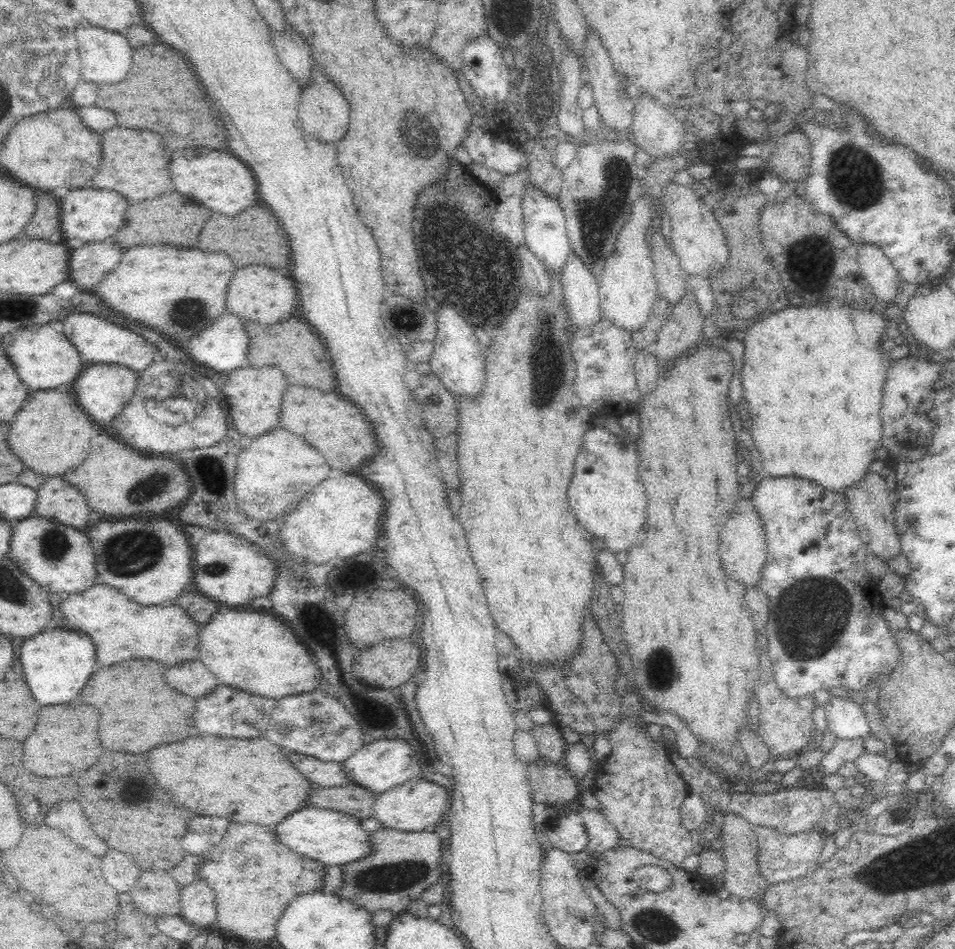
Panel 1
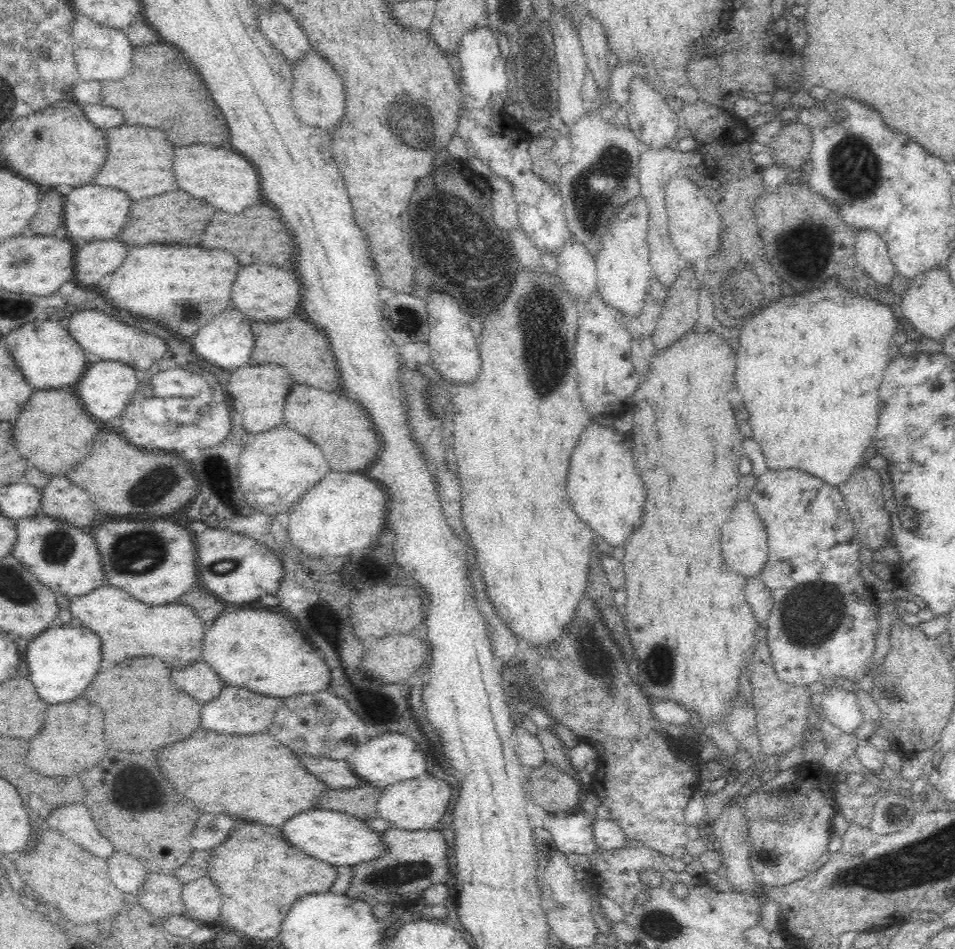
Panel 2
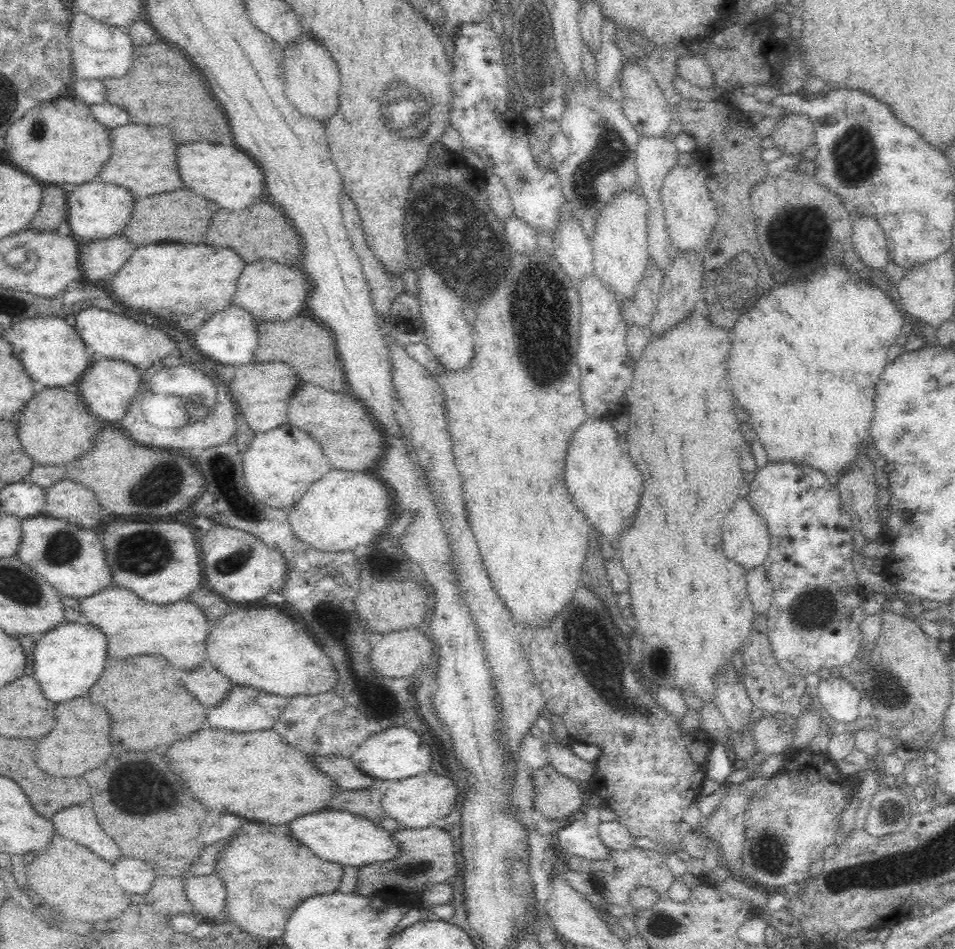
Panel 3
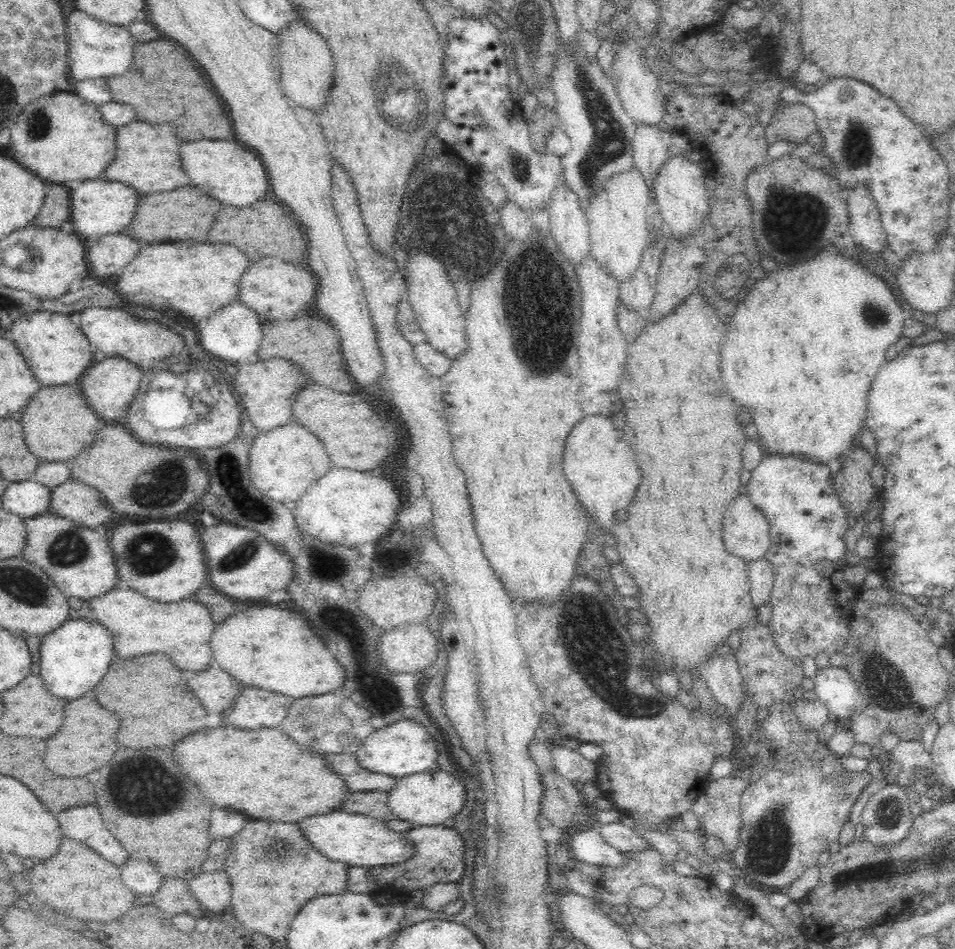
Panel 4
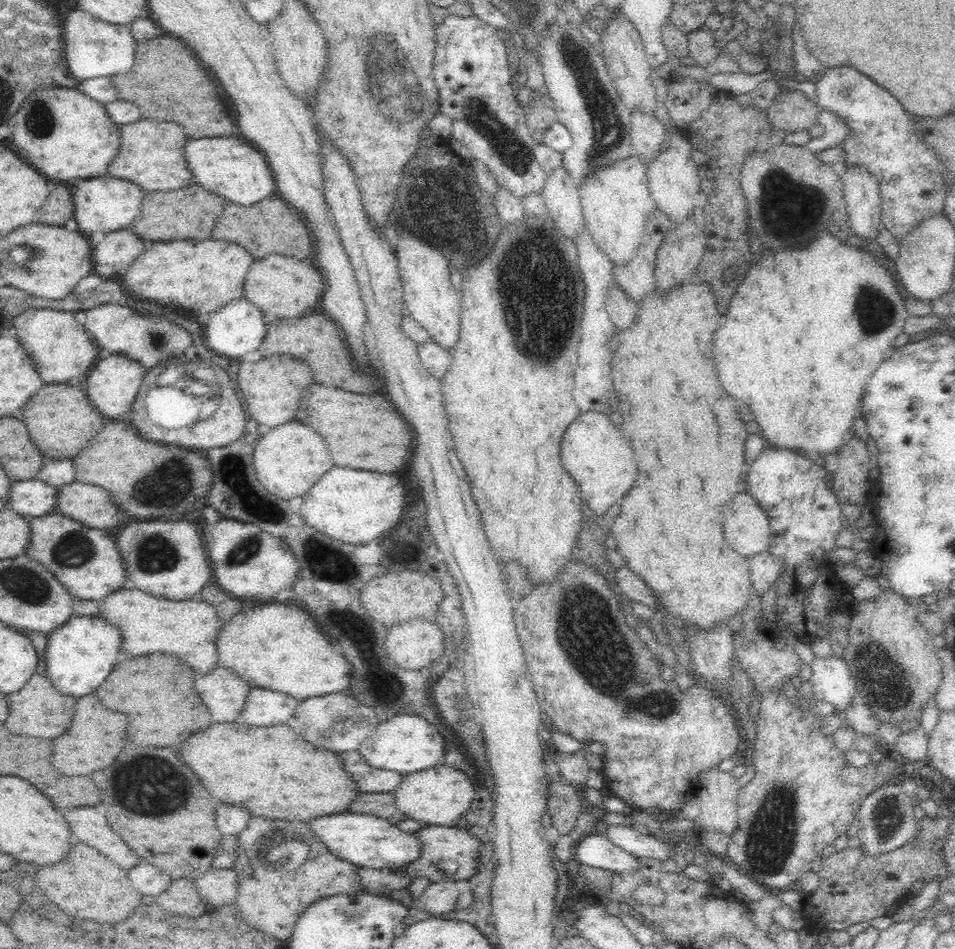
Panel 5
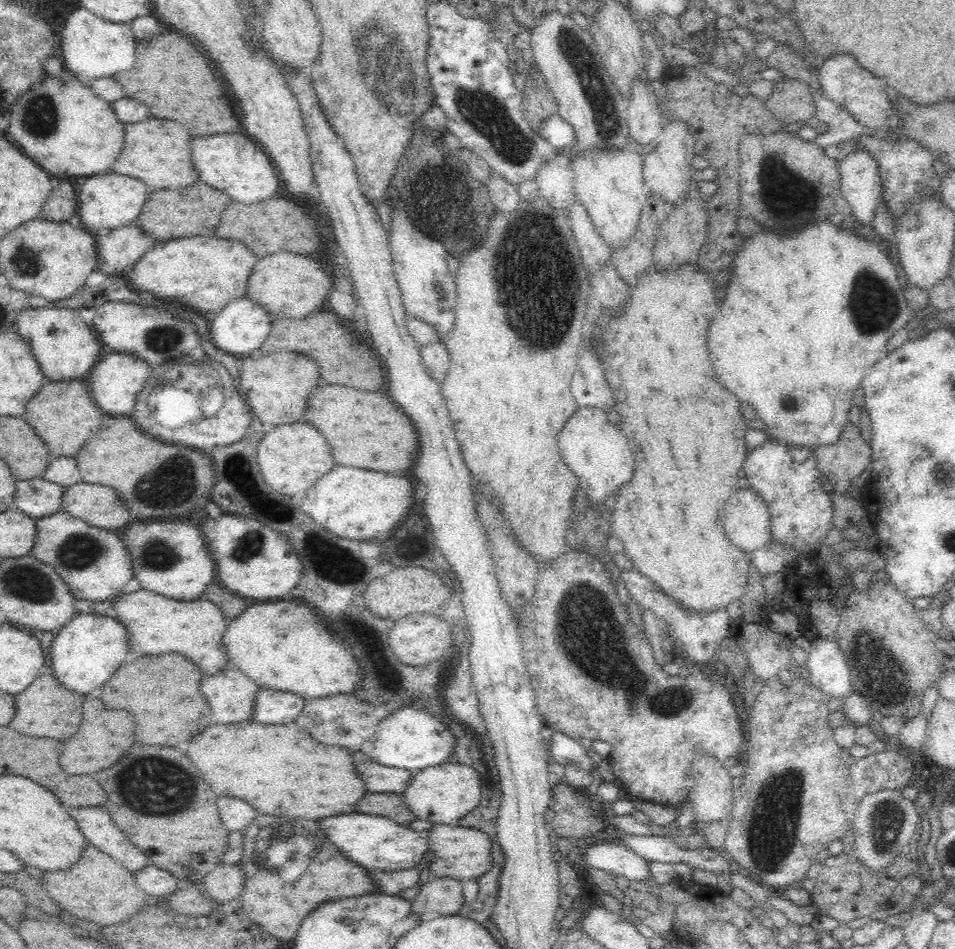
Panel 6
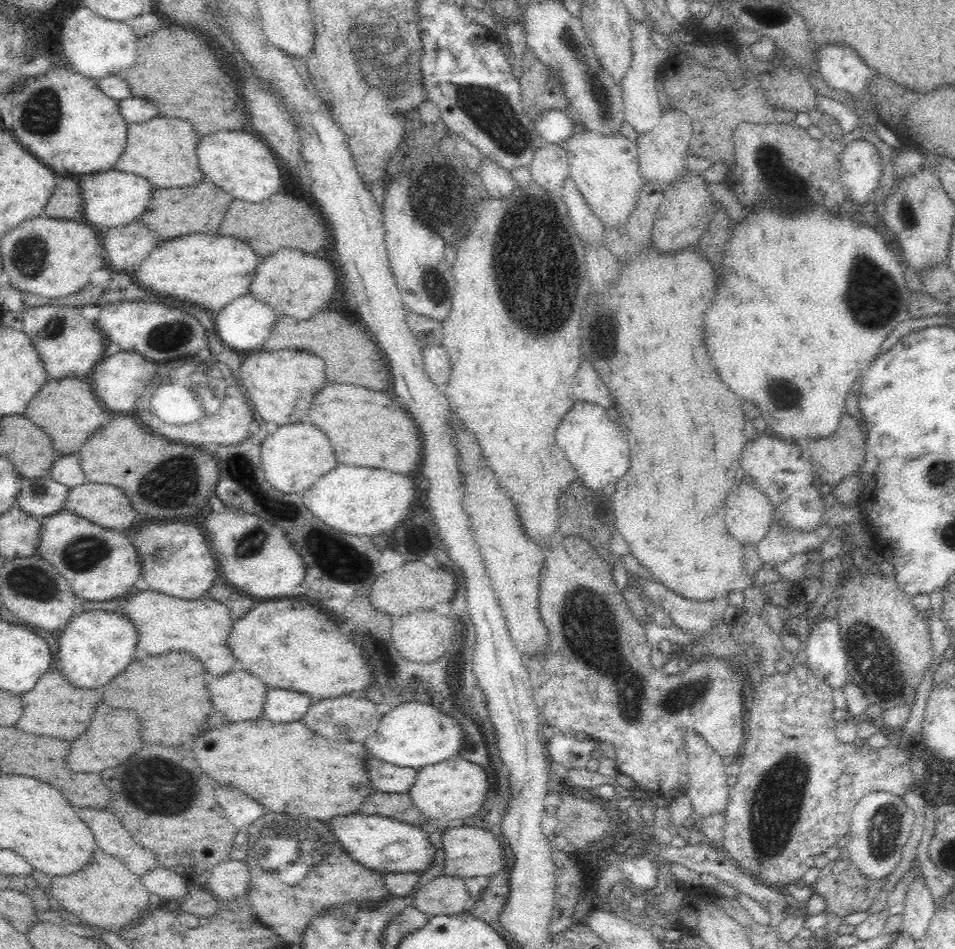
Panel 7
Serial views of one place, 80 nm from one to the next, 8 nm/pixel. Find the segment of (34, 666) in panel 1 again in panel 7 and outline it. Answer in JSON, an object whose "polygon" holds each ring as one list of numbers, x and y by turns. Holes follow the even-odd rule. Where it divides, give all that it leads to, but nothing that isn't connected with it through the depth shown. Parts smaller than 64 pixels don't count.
{"polygon":[[104,610,82,611,59,629,57,650,61,668,58,670,64,675,64,679,76,688,90,690,104,686,135,658,136,640,136,627,121,613]]}

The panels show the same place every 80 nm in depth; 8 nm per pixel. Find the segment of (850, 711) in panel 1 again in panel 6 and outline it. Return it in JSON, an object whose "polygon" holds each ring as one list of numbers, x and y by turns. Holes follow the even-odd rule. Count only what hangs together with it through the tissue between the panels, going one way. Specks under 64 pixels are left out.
{"polygon":[[816,637,811,641,807,669,810,682,820,689,828,700,837,701,842,707,845,696,852,692,848,660,834,639]]}

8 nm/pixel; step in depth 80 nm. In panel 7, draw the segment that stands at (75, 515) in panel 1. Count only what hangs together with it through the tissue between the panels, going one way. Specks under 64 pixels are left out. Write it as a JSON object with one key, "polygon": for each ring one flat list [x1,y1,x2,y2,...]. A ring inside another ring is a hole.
{"polygon":[[86,482,69,488,64,508,97,526,113,531,126,531,138,518,132,502,120,487,109,484]]}

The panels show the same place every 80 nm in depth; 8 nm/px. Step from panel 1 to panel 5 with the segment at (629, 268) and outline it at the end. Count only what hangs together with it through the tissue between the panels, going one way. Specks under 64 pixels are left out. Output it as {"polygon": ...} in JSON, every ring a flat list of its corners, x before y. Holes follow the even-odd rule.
{"polygon":[[628,158,612,168,600,168,579,184,579,196,585,218,584,230,612,266,627,265,644,236,647,215,656,207,649,193,647,168,638,158]]}

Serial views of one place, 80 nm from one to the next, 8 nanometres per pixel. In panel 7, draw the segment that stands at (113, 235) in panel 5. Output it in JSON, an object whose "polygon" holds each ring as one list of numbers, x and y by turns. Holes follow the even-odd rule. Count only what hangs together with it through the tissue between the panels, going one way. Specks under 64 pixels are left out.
{"polygon":[[135,221,125,227,114,227,104,230,100,235,101,246,106,254,106,267,119,272,133,271,134,264,138,266,144,256,148,256,148,252,154,246,154,236,146,226,140,226,141,222]]}

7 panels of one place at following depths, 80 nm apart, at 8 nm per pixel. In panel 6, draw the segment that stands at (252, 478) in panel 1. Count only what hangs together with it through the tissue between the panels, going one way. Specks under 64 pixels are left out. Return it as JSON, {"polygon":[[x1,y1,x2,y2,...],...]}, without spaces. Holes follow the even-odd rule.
{"polygon":[[282,424,276,426,270,434,266,434,257,446,257,459,264,482,275,494,296,496,298,492,306,492,320,476,332,470,334,458,324,436,312,428,310,424]]}

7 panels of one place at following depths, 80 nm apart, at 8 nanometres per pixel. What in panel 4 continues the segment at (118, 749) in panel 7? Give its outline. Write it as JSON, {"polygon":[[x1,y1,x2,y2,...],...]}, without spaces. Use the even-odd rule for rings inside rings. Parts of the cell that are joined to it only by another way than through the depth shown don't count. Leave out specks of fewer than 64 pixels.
{"polygon":[[82,696,68,702,66,710,68,716,62,730,58,730,52,738,46,740,44,764,48,766,48,770,60,776,84,776,96,768,106,766,116,752,114,734,120,726,120,720,112,712,104,710,92,696]]}

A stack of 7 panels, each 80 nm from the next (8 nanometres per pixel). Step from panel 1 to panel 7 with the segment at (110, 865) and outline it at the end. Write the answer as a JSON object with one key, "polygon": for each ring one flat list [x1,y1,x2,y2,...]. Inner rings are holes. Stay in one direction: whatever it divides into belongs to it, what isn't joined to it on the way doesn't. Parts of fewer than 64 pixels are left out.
{"polygon":[[164,867,152,868,140,876,140,882,149,894,157,894,160,898,181,901,188,894,188,882,172,870]]}

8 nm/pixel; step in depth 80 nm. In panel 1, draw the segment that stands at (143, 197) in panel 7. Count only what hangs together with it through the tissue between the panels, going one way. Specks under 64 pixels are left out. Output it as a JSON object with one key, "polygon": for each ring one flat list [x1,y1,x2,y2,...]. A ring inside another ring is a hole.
{"polygon":[[86,186,69,190,62,199,60,208,62,208,62,220,60,220,62,242,66,247,74,250,86,243,110,240,112,234,124,224,124,214,128,204,116,192,94,190]]}

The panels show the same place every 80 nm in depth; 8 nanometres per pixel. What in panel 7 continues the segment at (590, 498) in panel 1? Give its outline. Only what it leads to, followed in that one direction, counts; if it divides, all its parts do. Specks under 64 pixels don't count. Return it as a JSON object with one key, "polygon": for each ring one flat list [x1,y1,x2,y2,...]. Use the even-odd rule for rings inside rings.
{"polygon":[[576,402,568,416,560,421,555,432,557,445,566,454,566,459,576,470,584,488,590,488,596,496,608,484,618,482,630,468,630,450,624,434,618,430,616,422,608,420,602,406]]}

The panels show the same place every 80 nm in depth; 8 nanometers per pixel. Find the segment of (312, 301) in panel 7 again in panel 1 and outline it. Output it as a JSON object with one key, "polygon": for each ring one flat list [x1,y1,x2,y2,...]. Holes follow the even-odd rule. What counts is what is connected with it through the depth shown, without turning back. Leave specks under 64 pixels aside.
{"polygon":[[244,266,238,268,226,294,226,308,228,312,240,316,240,318,250,318,256,324,276,324,278,320,286,319,290,314,296,314,296,288,294,282,288,276,280,276,278,272,264,268,264,266]]}

